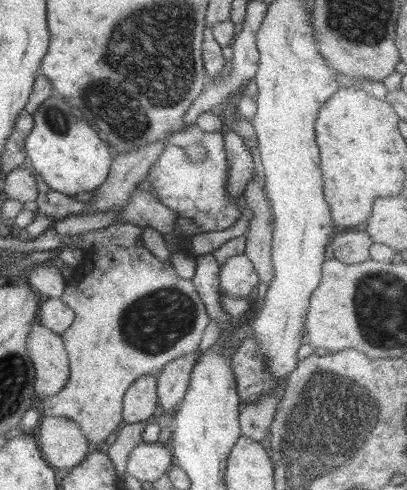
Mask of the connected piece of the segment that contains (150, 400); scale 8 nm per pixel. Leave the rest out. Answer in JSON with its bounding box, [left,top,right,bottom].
[122,375,158,423]

